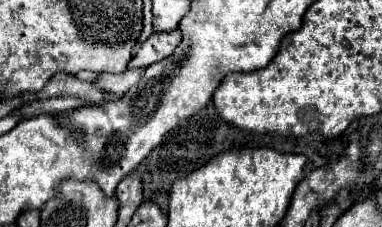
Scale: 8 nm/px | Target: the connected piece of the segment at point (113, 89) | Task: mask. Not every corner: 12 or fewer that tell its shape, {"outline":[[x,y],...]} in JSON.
{"outline":[[144,70],[98,74],[92,82],[108,94],[122,96]]}

